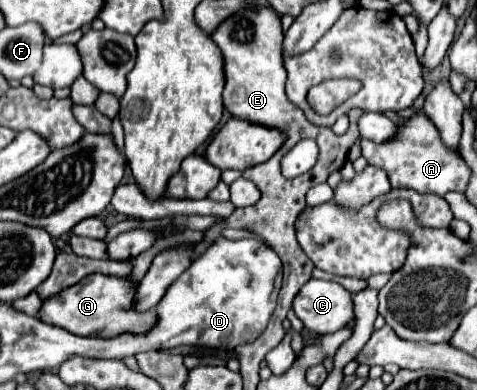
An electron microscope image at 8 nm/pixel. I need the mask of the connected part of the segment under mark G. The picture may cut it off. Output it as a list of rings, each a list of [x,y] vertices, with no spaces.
[[[88,275],[82,281],[78,281],[72,287],[62,289],[58,295],[48,297],[40,307],[40,319],[44,323],[52,323],[58,327],[68,329],[74,335],[84,337],[116,337],[126,331],[144,331],[154,321],[156,315],[152,311],[148,313],[136,313],[132,311],[132,295],[134,289],[128,283],[128,279],[108,277],[108,275]]]

